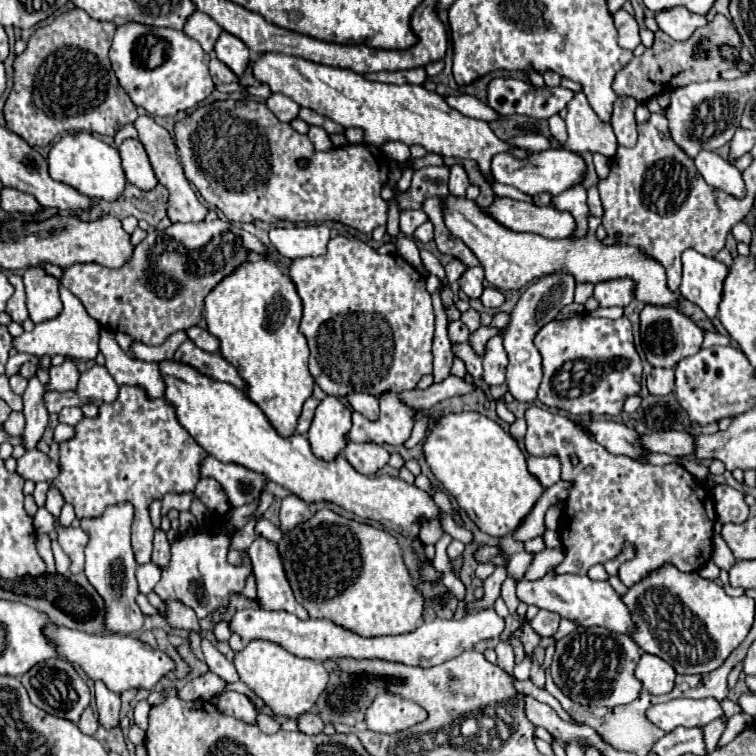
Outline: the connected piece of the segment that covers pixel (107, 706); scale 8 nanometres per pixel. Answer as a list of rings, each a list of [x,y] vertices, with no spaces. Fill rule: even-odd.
[[[96,682],[96,708],[98,708],[98,722],[106,728],[120,726],[120,694],[110,692],[102,682]]]

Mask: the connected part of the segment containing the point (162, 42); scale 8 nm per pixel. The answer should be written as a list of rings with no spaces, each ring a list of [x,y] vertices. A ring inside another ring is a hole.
[[[138,22],[118,26],[110,48],[110,62],[128,92],[132,102],[152,116],[170,116],[184,112],[202,102],[212,90],[214,82],[208,74],[210,56],[200,44],[180,30],[156,28]]]

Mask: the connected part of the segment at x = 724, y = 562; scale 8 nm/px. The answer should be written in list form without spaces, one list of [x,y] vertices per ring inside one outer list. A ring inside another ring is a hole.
[[[718,534],[718,536],[714,536],[712,562],[714,562],[718,568],[724,568],[724,570],[730,570],[730,568],[736,564],[736,558],[734,558],[734,554],[730,552],[728,544],[724,542],[724,538],[722,538],[720,534]]]

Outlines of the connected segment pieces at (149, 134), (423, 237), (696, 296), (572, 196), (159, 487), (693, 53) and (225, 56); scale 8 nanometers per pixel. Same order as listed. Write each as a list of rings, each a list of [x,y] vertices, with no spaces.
[[[140,114],[134,122],[134,128],[138,130],[138,140],[144,144],[146,148],[146,154],[150,158],[150,164],[154,168],[154,174],[158,178],[158,182],[168,190],[168,204],[166,204],[166,216],[172,220],[172,222],[202,222],[208,214],[208,208],[202,206],[202,202],[196,198],[196,194],[190,190],[190,184],[182,172],[182,166],[180,166],[180,156],[176,152],[176,144],[172,140],[172,136],[168,134],[166,128],[158,126],[154,122],[154,118],[146,116],[146,114]]]
[[[424,222],[420,228],[416,228],[416,232],[414,232],[414,238],[416,238],[418,242],[426,244],[426,242],[430,242],[430,240],[432,240],[432,234],[434,234],[432,222]]]
[[[686,250],[682,254],[682,284],[678,290],[684,298],[698,304],[706,316],[716,318],[726,272],[728,266],[722,262],[702,256],[694,250]]]
[[[574,186],[558,196],[552,198],[552,204],[556,208],[562,208],[566,212],[574,212],[574,216],[578,216],[578,236],[586,236],[586,228],[588,228],[588,204],[586,204],[586,188]]]
[[[120,386],[120,394],[112,404],[102,404],[98,418],[84,418],[76,426],[76,436],[60,444],[60,474],[50,482],[62,494],[62,498],[74,506],[78,518],[100,516],[106,506],[118,502],[130,502],[136,508],[131,527],[131,544],[138,564],[150,562],[153,550],[154,527],[150,522],[148,506],[152,500],[162,500],[168,492],[194,492],[198,476],[198,464],[208,454],[196,444],[196,440],[180,426],[176,410],[164,398],[146,400],[138,388]]]
[[[716,16],[712,22],[708,22],[706,28],[694,32],[694,36],[686,42],[676,42],[670,36],[666,36],[662,30],[658,30],[654,46],[646,50],[644,56],[640,58],[634,56],[622,70],[618,70],[612,82],[612,90],[618,96],[634,96],[640,104],[644,104],[648,98],[664,92],[664,88],[672,88],[672,86],[678,88],[690,82],[718,80],[720,78],[718,74],[722,70],[734,68],[730,60],[718,60],[718,44],[730,44],[730,48],[734,48],[734,56],[740,56],[740,36],[724,16]]]
[[[230,32],[220,34],[220,38],[214,44],[214,52],[216,52],[216,58],[222,60],[236,76],[242,76],[242,72],[250,64],[248,46],[238,36],[232,36]]]

